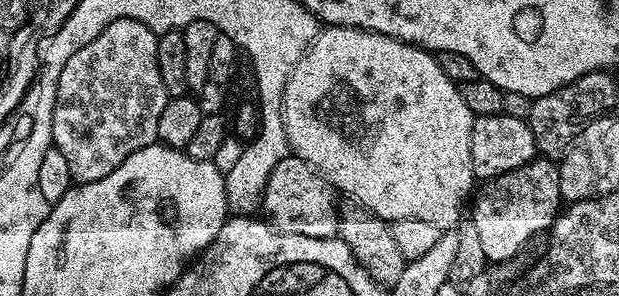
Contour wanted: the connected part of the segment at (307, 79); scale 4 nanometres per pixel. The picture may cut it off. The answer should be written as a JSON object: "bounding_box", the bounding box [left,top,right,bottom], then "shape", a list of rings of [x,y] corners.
{"bounding_box":[282,25,474,231],"shape":[[[333,25],[317,33],[315,41],[302,55],[292,74],[288,76],[282,99],[282,123],[286,127],[289,150],[312,166],[317,173],[323,175],[329,185],[335,187],[341,194],[349,193],[356,200],[353,202],[363,207],[373,217],[381,217],[389,223],[398,219],[423,219],[426,223],[434,223],[442,231],[451,230],[461,220],[460,212],[463,211],[464,204],[466,209],[470,194],[473,192],[474,174],[470,159],[473,120],[470,107],[466,107],[466,99],[462,99],[460,94],[460,85],[452,81],[446,75],[446,71],[442,71],[439,60],[429,50],[400,41],[396,37],[374,33],[370,29],[351,29],[345,25]]]}

